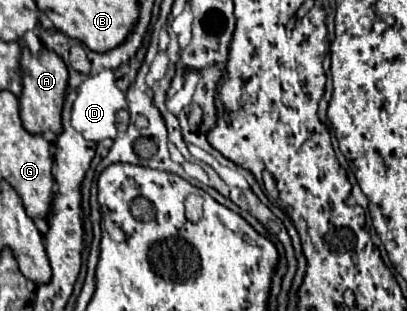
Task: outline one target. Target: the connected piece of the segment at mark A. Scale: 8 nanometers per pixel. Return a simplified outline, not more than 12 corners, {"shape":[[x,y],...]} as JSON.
{"shape":[[23,49],[23,127],[63,131],[67,65]]}

